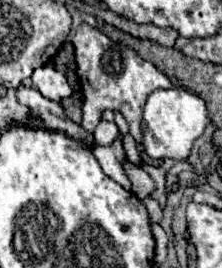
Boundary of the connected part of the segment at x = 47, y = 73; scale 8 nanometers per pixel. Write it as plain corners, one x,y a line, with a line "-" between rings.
52,66
36,68
36,72
32,74
32,82
34,82
34,88
40,90
42,96
46,96
54,102
60,102
62,98
72,94
72,88
66,82
66,76
60,74
58,70
54,70

